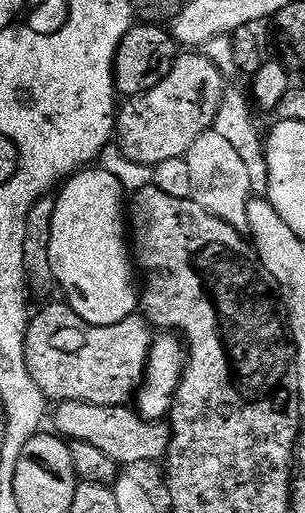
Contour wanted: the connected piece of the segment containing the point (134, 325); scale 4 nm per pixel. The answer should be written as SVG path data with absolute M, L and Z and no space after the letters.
M67 303L49 305L32 314L29 329L25 332L25 362L31 379L50 402L82 401L103 407L129 405L134 400L153 346L154 330L144 316L134 315L114 325L92 325Z

